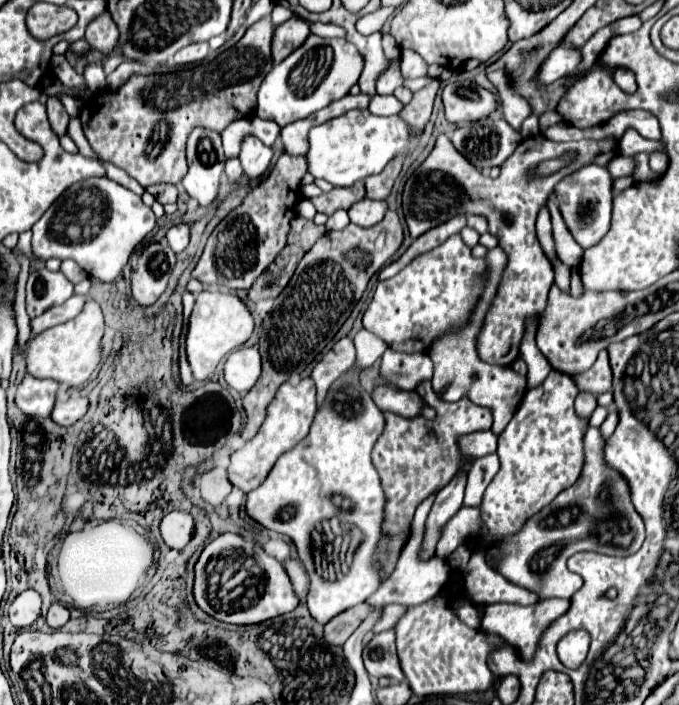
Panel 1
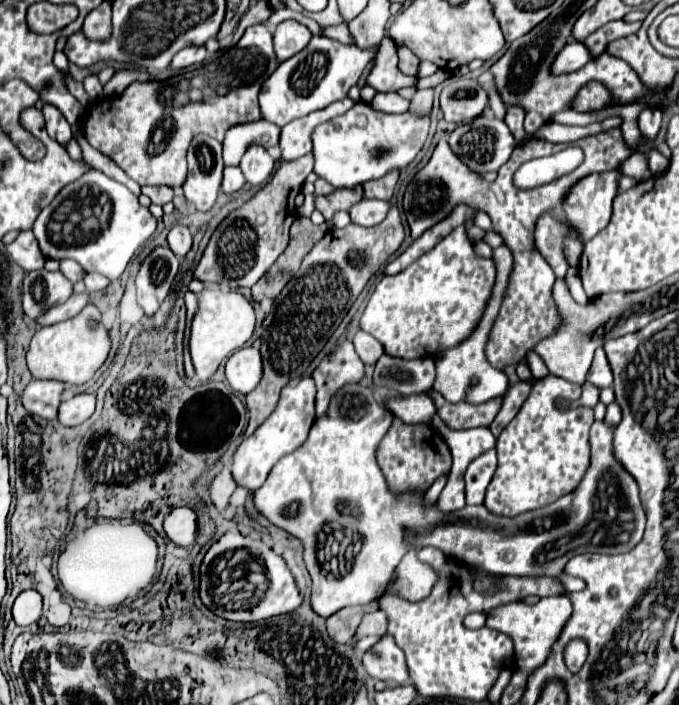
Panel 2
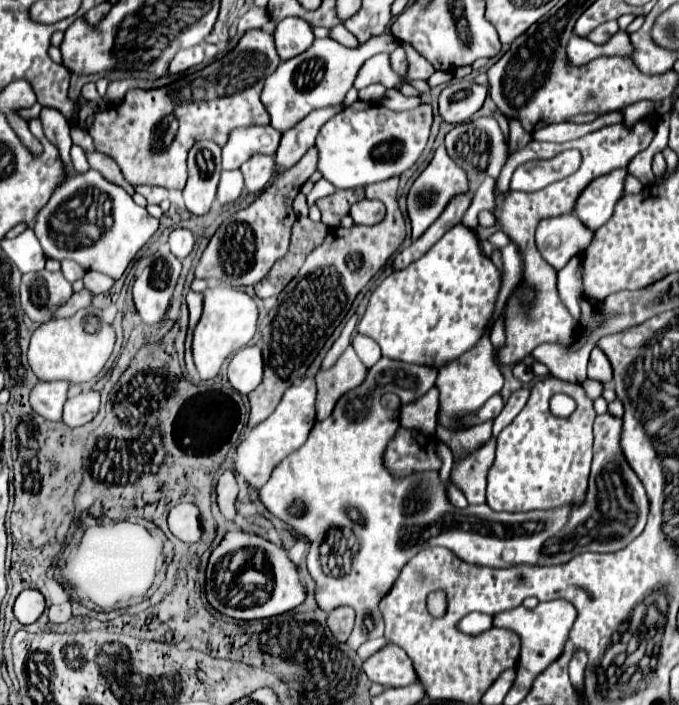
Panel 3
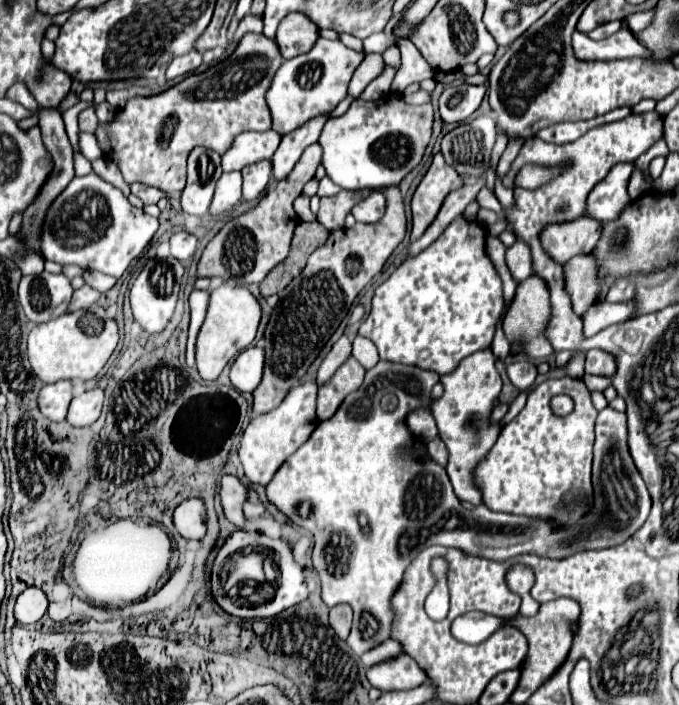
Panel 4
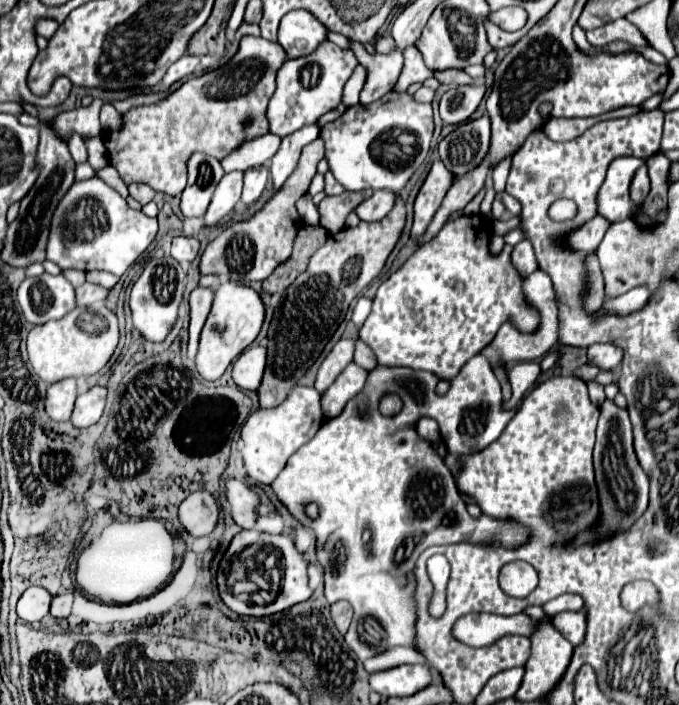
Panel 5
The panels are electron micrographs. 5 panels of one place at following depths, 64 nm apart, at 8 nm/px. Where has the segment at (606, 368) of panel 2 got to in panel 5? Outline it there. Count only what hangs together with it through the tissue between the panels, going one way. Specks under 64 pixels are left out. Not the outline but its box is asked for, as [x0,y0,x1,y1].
[588,344,622,370]

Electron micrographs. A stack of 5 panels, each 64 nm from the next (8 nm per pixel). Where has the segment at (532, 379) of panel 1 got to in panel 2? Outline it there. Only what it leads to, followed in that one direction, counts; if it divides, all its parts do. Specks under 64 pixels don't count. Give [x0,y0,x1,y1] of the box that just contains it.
[528,352,548,378]

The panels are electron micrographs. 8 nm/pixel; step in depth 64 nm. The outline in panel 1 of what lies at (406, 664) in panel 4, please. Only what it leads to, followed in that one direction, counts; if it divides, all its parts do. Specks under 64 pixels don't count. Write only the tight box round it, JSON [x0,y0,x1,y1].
[364,630,406,682]

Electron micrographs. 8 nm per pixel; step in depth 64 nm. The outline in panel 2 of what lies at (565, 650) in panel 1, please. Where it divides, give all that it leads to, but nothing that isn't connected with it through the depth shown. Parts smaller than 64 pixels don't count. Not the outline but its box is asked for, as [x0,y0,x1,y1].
[564,640,588,674]

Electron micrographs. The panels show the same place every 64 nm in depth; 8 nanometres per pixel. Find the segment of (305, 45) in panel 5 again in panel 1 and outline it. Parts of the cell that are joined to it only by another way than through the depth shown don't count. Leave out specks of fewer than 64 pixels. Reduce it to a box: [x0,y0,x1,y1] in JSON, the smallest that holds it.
[272,18,310,62]

